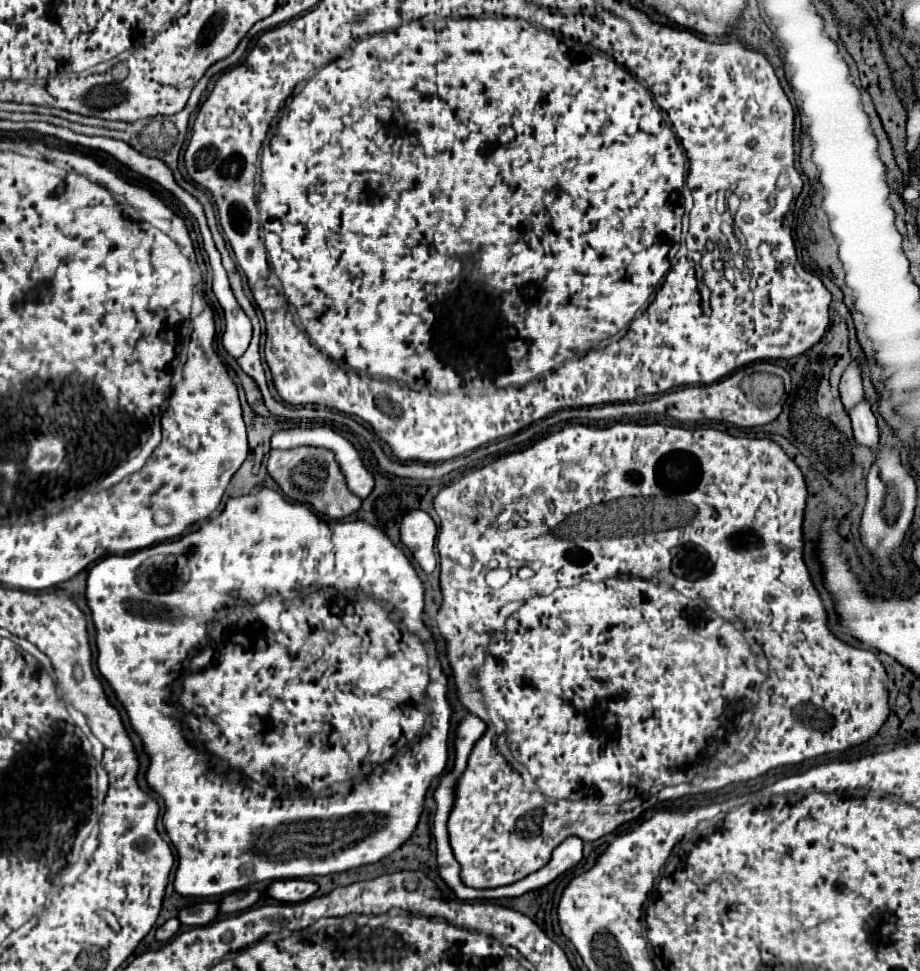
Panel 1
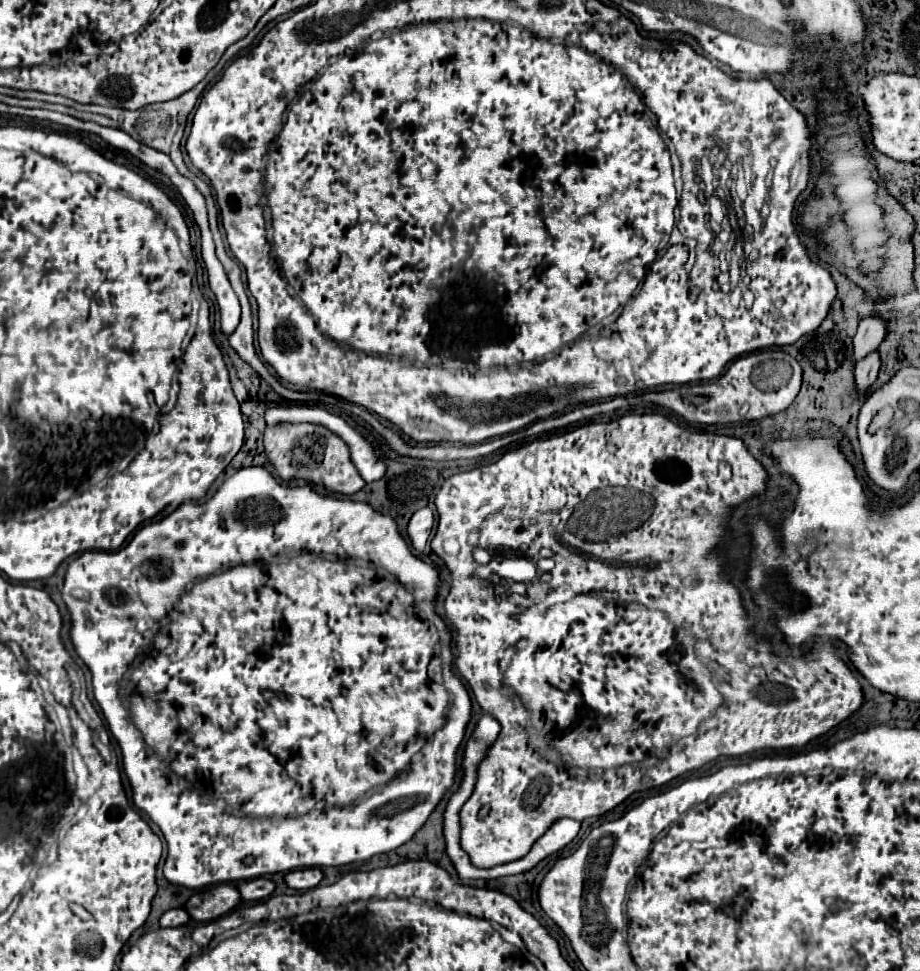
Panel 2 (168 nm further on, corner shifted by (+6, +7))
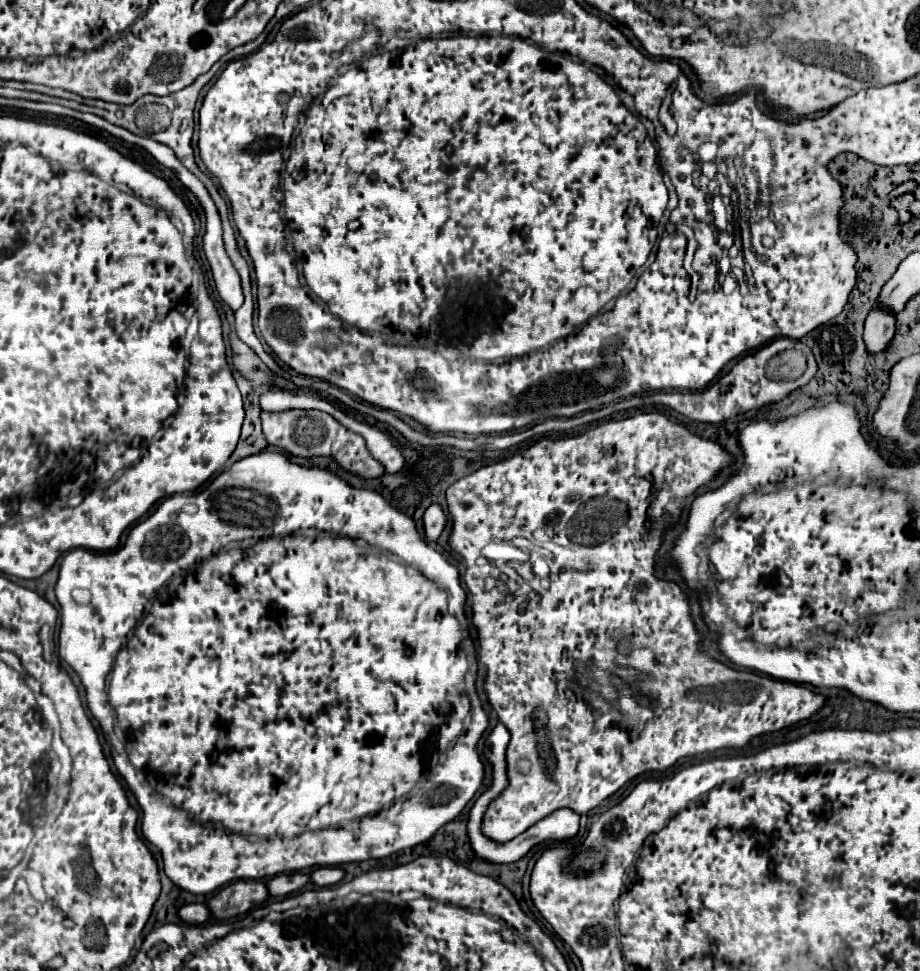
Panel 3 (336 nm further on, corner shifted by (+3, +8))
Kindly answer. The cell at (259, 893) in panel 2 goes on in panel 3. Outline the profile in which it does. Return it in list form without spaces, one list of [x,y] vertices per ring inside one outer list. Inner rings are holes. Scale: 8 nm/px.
[[[278,874],[276,878],[270,878],[266,882],[266,888],[268,888],[272,898],[282,898],[282,896],[288,896],[292,892],[298,892],[306,884],[308,884],[306,874]]]

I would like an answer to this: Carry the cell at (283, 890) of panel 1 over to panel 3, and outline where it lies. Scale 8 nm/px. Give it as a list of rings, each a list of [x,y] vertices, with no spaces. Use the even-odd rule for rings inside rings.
[[[318,868],[310,874],[310,882],[316,886],[334,886],[340,882],[344,872],[340,868]]]

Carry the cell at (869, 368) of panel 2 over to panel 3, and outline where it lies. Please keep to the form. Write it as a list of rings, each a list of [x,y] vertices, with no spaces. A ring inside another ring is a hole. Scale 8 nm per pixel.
[[[872,308],[864,326],[864,344],[870,354],[880,354],[894,338],[894,314]]]

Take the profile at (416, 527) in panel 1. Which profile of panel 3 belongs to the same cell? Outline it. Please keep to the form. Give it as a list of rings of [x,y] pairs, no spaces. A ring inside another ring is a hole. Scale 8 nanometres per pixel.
[[[432,504],[426,508],[424,512],[424,534],[426,534],[426,540],[428,542],[434,542],[440,532],[444,530],[444,524],[446,524],[446,516],[442,512],[442,508],[438,504]]]

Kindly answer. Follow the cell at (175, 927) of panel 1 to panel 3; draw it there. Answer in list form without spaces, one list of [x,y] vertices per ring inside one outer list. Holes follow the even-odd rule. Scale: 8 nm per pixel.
[[[186,904],[178,910],[178,918],[184,924],[204,924],[208,922],[210,914],[208,914],[206,904]]]

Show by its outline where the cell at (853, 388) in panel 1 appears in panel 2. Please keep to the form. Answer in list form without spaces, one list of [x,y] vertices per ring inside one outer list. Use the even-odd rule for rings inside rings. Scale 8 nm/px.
[[[871,315],[859,321],[859,329],[853,337],[853,349],[855,349],[855,361],[865,357],[869,351],[877,349],[887,335],[887,325],[881,315]]]

